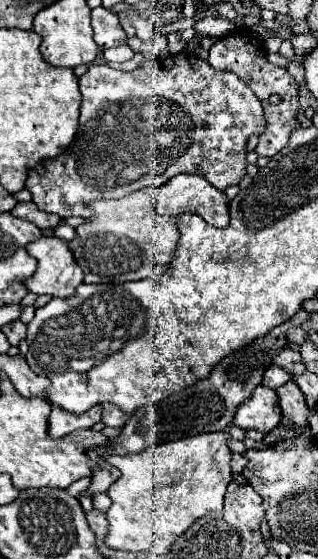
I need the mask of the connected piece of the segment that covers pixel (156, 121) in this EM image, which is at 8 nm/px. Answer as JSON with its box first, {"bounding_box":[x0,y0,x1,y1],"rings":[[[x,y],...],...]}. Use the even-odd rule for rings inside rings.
{"bounding_box":[26,52,266,218],"rings":[[[142,52],[112,68],[108,64],[92,64],[80,76],[80,92],[80,124],[74,140],[60,156],[44,160],[42,172],[30,170],[26,178],[26,190],[30,190],[34,204],[60,218],[90,218],[88,202],[98,198],[122,198],[146,186],[162,186],[180,172],[204,176],[214,188],[226,190],[244,178],[246,142],[252,134],[262,134],[262,126],[266,126],[262,106],[248,84],[232,72],[214,70],[192,52],[170,54],[156,64],[145,62]]]}

